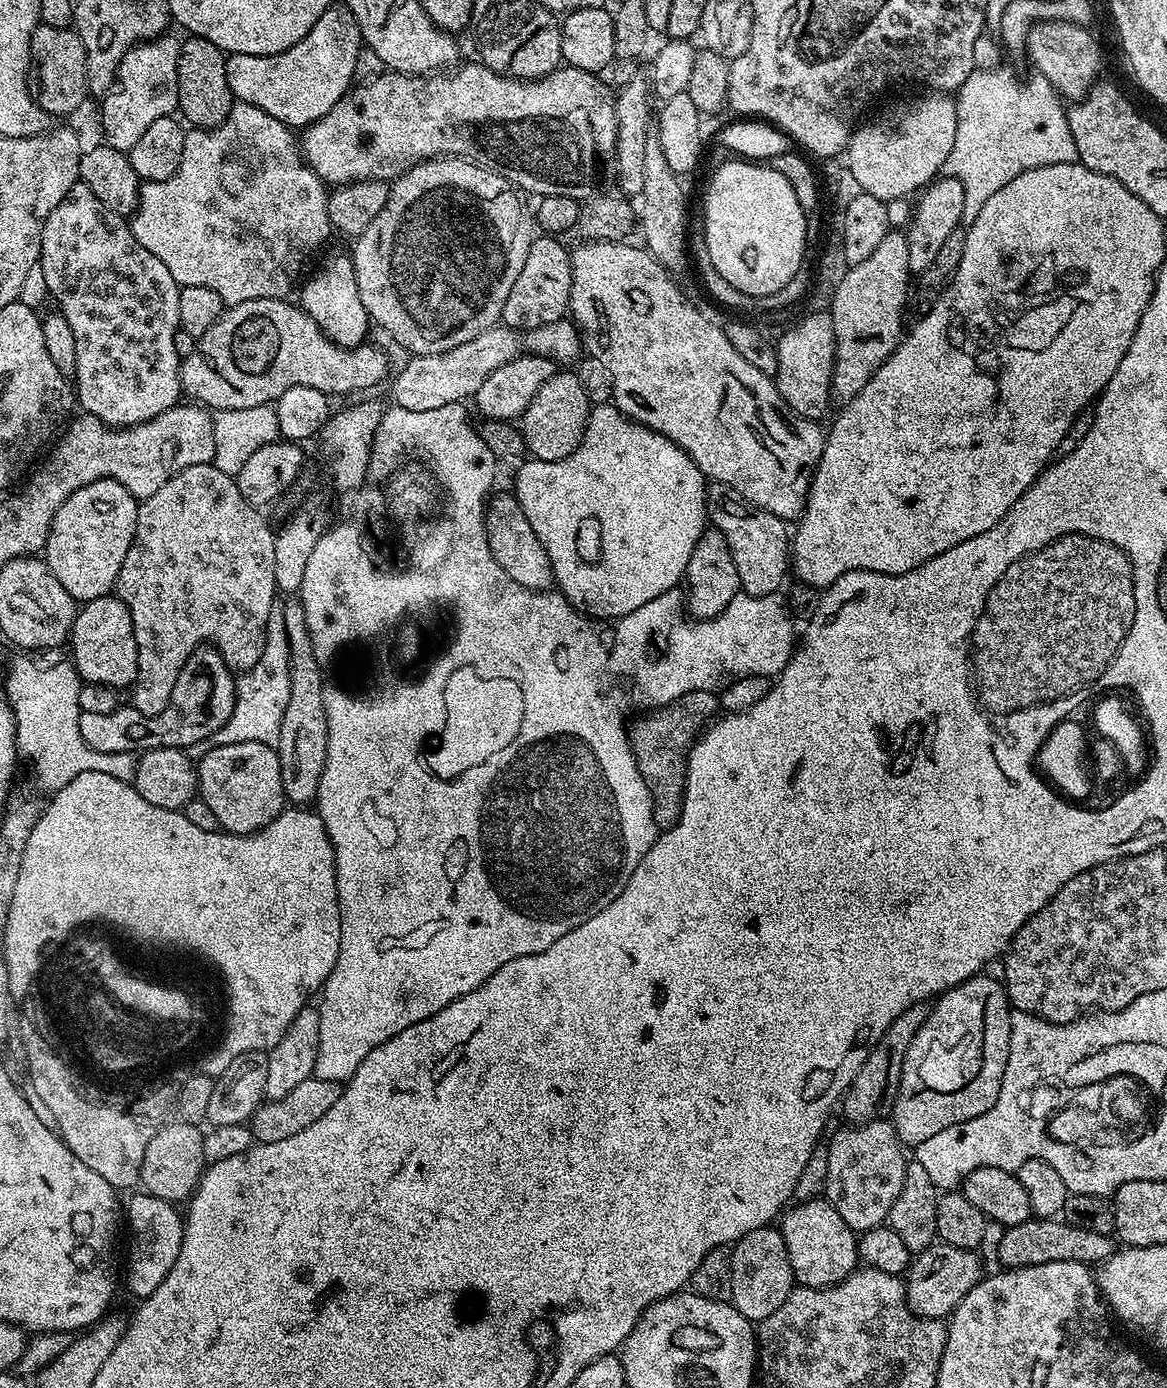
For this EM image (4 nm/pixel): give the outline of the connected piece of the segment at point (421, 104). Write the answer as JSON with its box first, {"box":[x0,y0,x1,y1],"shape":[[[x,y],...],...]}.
{"box":[299,62,618,202],"shape":[[[483,62],[475,63],[464,65],[461,63],[455,70],[429,76],[407,76],[404,72],[386,70],[381,76],[376,76],[372,80],[353,87],[326,115],[318,118],[313,124],[309,124],[307,128],[303,129],[299,145],[305,162],[314,170],[314,174],[319,180],[324,181],[325,185],[339,186],[342,184],[357,184],[363,180],[391,182],[397,180],[402,173],[410,170],[414,165],[421,164],[423,160],[463,158],[472,161],[474,164],[481,164],[483,168],[488,168],[491,172],[496,172],[525,193],[533,192],[533,197],[536,198],[566,194],[570,198],[583,202],[589,196],[597,195],[603,189],[600,187],[607,182],[608,176],[610,180],[613,175],[616,162],[618,122],[616,121],[616,97],[613,89],[607,88],[600,81],[597,73],[567,66],[555,68],[550,75],[543,76],[541,80],[514,80],[511,76],[503,76],[494,70],[490,70]]]}

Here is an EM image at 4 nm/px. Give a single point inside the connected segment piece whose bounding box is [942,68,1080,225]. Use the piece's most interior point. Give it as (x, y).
(1006, 126)

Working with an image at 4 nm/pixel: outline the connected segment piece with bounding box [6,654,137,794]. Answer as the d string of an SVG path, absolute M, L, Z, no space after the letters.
M20 654L8 668L6 699L12 705L16 719L17 753L32 763L32 772L40 779L39 791L54 794L78 778L78 774L87 772L101 772L119 780L131 781L136 774L137 762L133 753L102 754L98 750L90 750L90 746L82 742L82 734L78 730L82 681L71 659L64 658L49 668L39 668L24 656L27 655Z

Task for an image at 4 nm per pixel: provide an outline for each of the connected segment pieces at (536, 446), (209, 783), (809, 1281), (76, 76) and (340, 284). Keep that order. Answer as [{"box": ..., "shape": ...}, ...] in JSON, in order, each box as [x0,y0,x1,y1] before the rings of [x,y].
[{"box":[518,370,590,460],"shape":[[[558,370],[534,394],[530,406],[526,406],[518,427],[524,436],[527,451],[537,460],[561,460],[578,446],[584,437],[584,427],[588,421],[590,403],[584,384],[572,370]]]},{"box":[196,742,286,836],"shape":[[[234,742],[218,746],[199,757],[196,770],[199,799],[210,806],[220,828],[233,836],[261,832],[286,807],[282,790],[282,768],[271,744]]]},{"box":[778,1199,858,1288],"shape":[[[827,1199],[793,1203],[779,1217],[778,1227],[790,1254],[792,1279],[805,1288],[833,1288],[858,1267],[858,1236],[842,1222],[842,1214]]]},{"box":[28,24,89,117],"shape":[[[40,24],[30,42],[32,64],[28,68],[28,86],[36,97],[36,105],[53,117],[68,116],[84,104],[89,95],[86,74],[86,50],[82,38],[72,28],[55,28]]]},{"box":[302,254,370,348],"shape":[[[344,254],[326,261],[324,268],[318,269],[309,278],[304,288],[302,307],[335,344],[355,348],[357,344],[365,343],[367,336],[364,335],[370,329],[370,321],[366,306],[362,306],[362,298],[358,298],[358,282],[354,282],[351,255]]]}]

